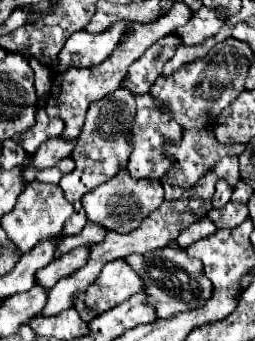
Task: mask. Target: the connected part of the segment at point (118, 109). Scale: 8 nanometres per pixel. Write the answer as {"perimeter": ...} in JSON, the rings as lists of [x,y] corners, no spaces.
{"perimeter":[[[118,88],[110,96],[106,96],[100,102],[90,106],[88,116],[86,116],[86,124],[84,124],[82,134],[78,136],[76,146],[74,146],[72,156],[70,156],[76,162],[76,166],[74,166],[74,170],[70,174],[62,176],[62,180],[60,180],[60,188],[64,188],[66,200],[74,206],[74,214],[64,224],[64,232],[62,232],[64,236],[74,236],[86,226],[86,212],[84,212],[84,208],[80,204],[80,198],[88,190],[96,188],[98,184],[108,182],[126,164],[128,154],[132,150],[130,144],[128,144],[128,134],[126,132],[132,126],[134,114],[136,114],[134,96],[124,88]]]}

